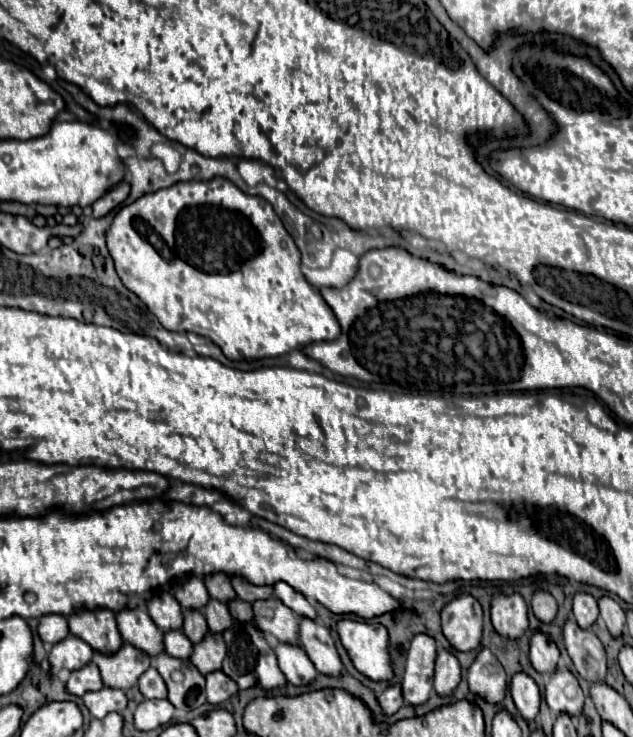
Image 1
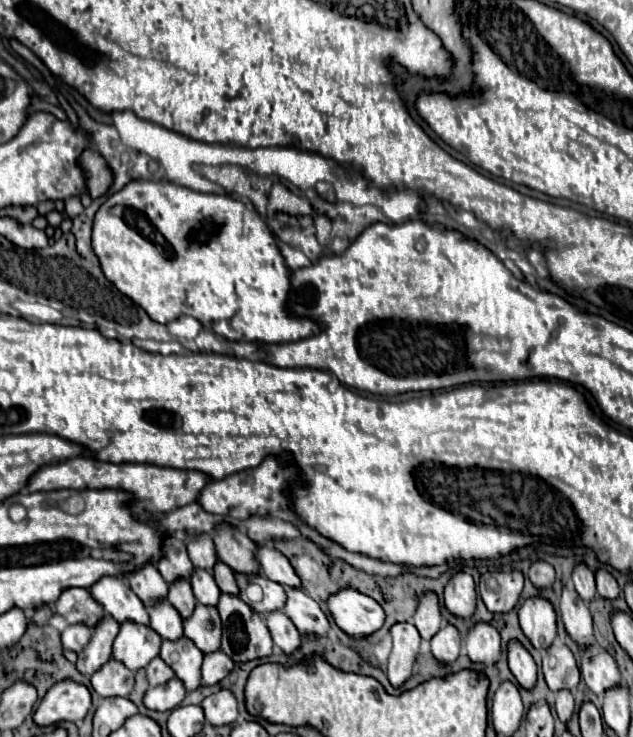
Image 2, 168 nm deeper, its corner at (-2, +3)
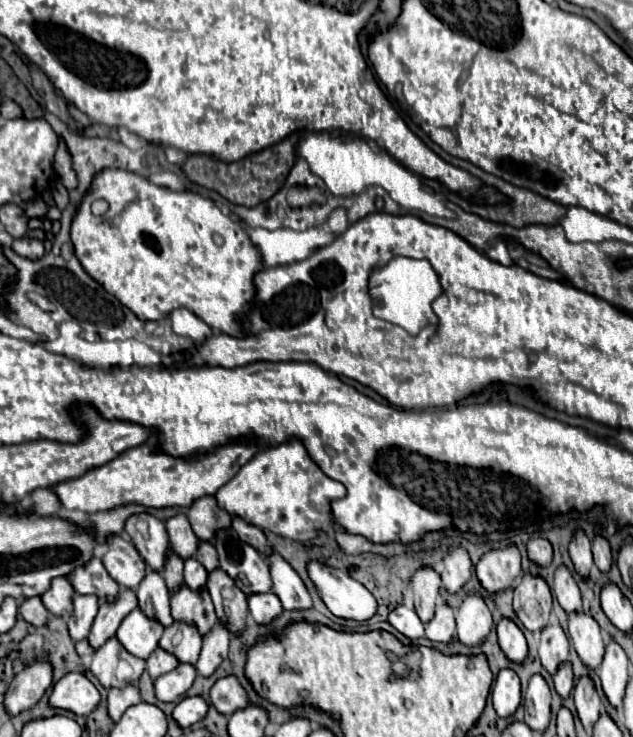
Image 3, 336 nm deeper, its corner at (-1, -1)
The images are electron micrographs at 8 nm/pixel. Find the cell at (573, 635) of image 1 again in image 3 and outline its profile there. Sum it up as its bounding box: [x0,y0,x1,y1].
[555,565,581,613]

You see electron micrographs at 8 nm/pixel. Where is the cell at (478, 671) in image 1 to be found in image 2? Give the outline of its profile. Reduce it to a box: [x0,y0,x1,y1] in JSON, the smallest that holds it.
[464,623,502,665]

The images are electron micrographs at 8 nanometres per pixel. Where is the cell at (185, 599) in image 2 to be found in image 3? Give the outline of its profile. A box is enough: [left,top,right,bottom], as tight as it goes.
[161,551,183,591]

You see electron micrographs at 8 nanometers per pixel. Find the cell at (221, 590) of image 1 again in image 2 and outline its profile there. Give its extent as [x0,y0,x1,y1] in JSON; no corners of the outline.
[186,535,218,571]

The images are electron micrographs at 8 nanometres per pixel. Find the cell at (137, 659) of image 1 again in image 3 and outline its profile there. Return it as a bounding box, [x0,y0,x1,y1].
[117,607,163,659]

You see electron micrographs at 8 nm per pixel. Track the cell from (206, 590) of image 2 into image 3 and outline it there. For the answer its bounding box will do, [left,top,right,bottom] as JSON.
[185,557,207,589]

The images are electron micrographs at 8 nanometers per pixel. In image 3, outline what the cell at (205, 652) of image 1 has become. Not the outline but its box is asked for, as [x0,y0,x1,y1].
[171,583,219,635]

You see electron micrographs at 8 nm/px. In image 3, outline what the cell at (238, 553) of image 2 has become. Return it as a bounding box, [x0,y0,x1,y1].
[187,495,231,543]

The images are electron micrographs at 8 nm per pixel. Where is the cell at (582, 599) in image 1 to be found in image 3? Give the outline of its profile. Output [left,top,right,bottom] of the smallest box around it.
[569,529,593,577]

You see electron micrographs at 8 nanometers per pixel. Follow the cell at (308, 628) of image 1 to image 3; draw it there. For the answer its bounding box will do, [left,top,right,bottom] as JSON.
[265,551,313,609]

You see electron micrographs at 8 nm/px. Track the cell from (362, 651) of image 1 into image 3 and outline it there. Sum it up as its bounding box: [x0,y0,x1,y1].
[307,561,377,621]

